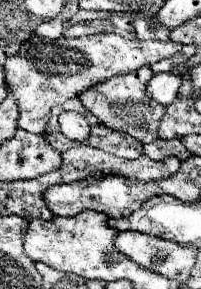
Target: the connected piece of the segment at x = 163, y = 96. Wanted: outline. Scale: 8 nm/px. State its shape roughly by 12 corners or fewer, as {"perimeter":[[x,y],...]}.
{"perimeter":[[154,74],[146,92],[156,102],[174,102],[182,76]]}

